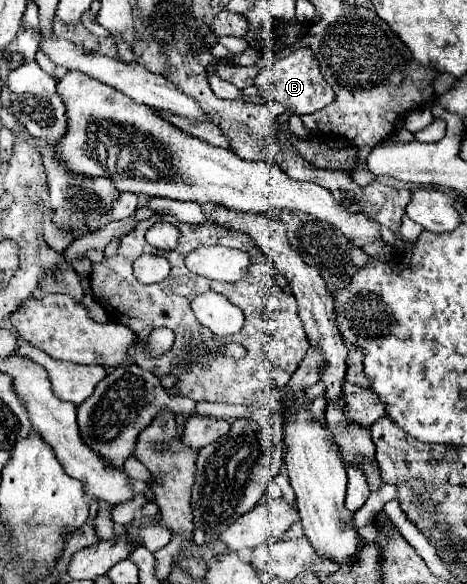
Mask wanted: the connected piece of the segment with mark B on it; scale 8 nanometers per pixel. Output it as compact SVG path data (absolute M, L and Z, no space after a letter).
M294 44L279 52L276 59L279 58L281 60L275 60L273 64L265 66L259 72L259 76L254 79L254 85L259 88L259 94L263 96L264 104L273 104L273 108L277 104L279 112L282 112L281 114L288 112L290 115L295 114L298 116L301 116L301 114L315 114L315 112L323 110L325 106L333 104L335 92L325 82L325 78L321 74L321 68L319 68L319 62L315 60L309 46L295 46Z

